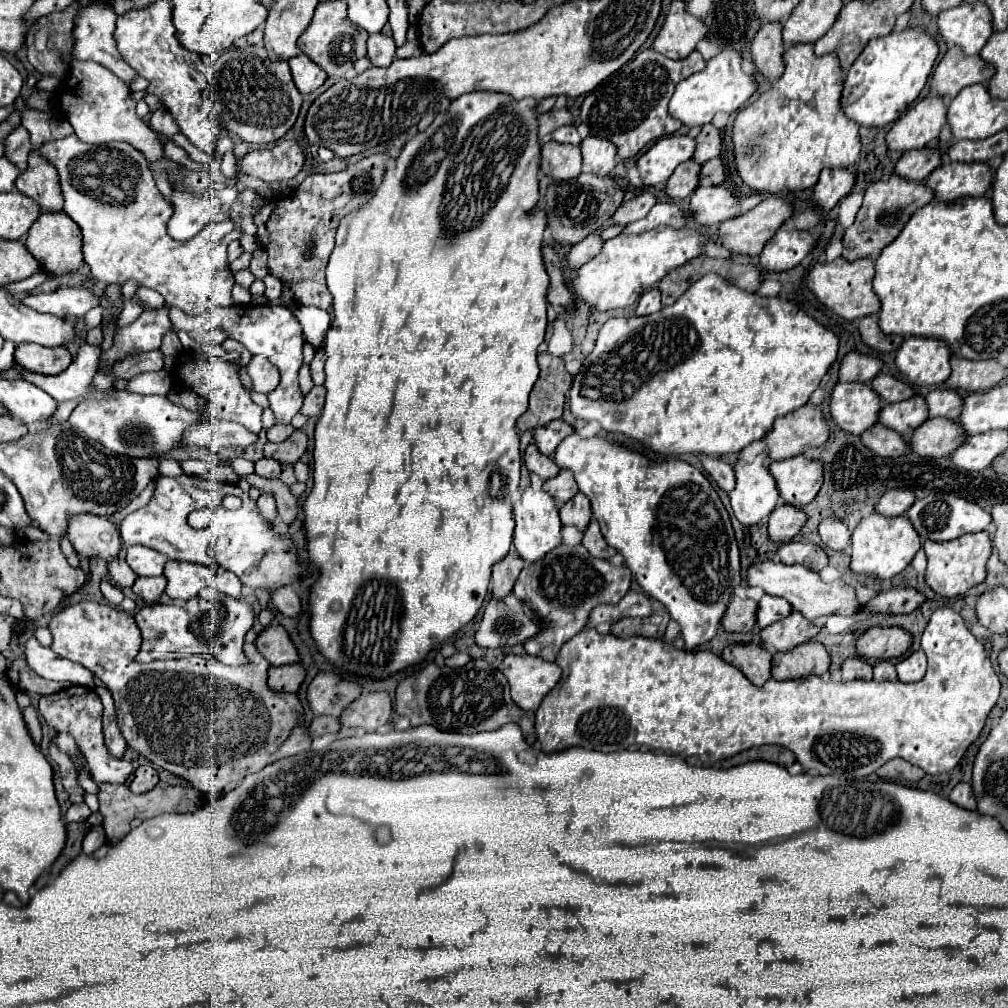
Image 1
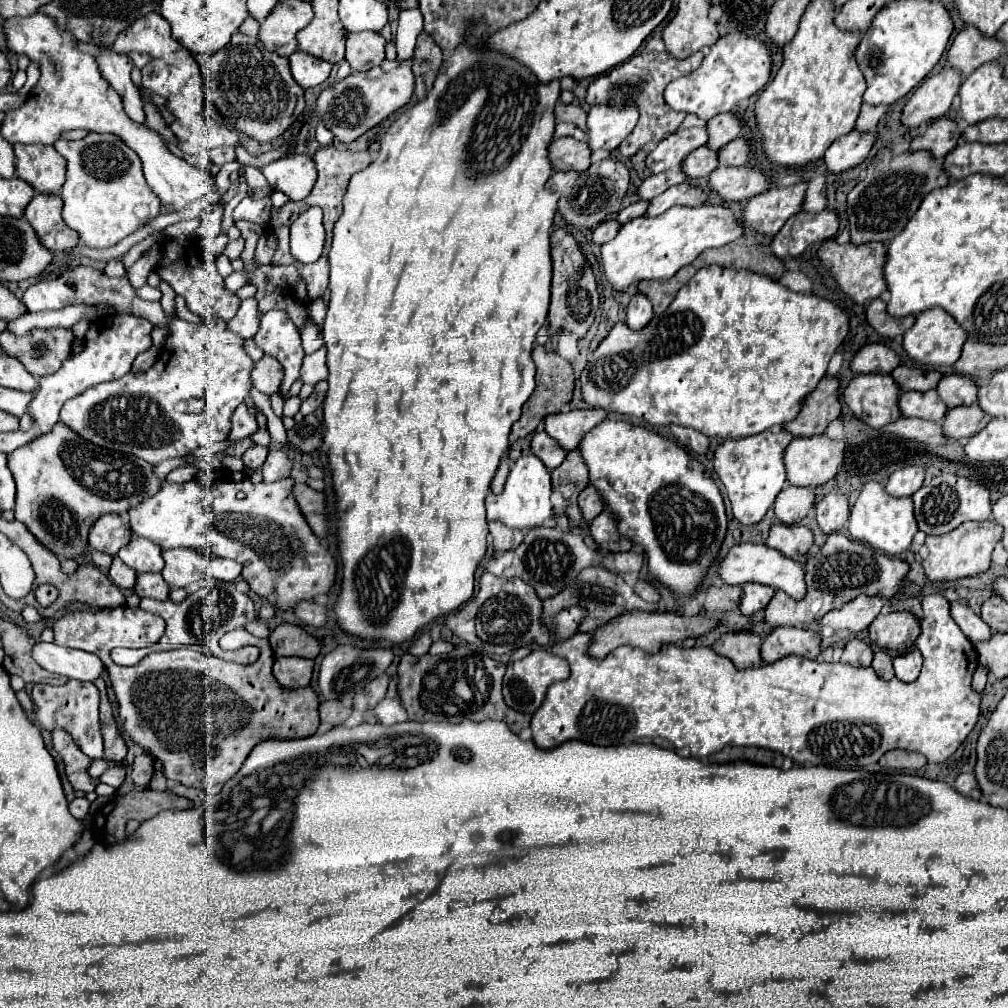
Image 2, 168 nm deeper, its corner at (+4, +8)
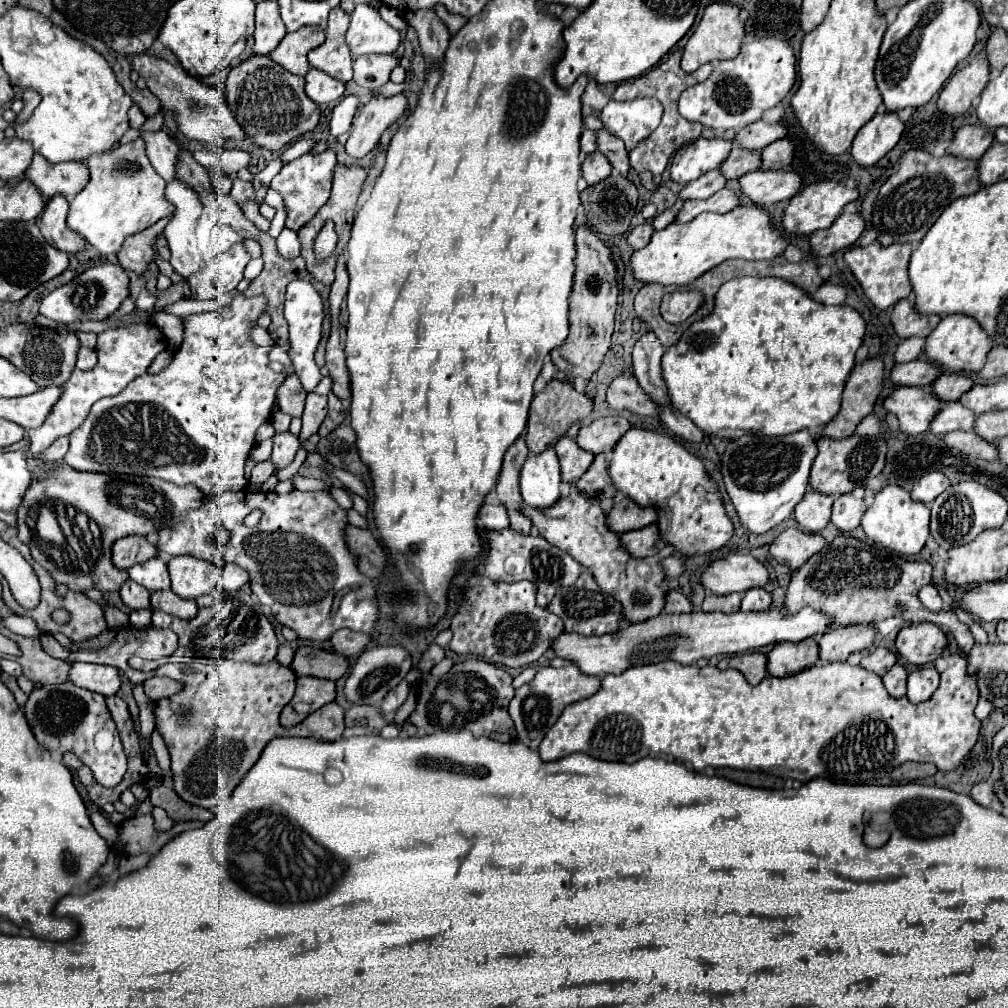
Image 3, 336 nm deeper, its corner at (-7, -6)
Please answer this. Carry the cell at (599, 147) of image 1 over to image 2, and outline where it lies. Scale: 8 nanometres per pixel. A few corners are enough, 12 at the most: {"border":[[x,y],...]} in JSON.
{"border":[[591,106],[591,150],[613,152],[633,132],[637,106]]}

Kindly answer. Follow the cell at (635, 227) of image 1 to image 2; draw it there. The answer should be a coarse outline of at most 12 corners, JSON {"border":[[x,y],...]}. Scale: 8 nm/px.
{"border":[[689,182],[671,186],[651,200],[645,216],[671,206],[701,206],[707,192]]}

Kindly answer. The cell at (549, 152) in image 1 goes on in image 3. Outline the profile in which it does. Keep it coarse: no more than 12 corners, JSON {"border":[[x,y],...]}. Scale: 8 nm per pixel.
{"border":[[592,152],[582,162],[582,176],[588,184],[610,176],[606,156]]}

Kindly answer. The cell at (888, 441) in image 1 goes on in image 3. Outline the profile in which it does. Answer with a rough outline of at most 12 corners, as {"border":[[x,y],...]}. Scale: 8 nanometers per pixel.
{"border":[[972,430],[944,434],[946,448],[964,456],[996,460],[996,444]]}

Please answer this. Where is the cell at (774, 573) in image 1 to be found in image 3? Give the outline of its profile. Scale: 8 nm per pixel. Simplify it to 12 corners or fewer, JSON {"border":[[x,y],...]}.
{"border":[[728,554],[704,570],[712,594],[746,594],[768,586],[766,566]]}

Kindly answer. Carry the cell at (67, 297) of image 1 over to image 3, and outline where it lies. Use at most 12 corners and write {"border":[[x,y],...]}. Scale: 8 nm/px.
{"border":[[100,264],[50,292],[40,314],[106,320],[130,296],[128,274]]}

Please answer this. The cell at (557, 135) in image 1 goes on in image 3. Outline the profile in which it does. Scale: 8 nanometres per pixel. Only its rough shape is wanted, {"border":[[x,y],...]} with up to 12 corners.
{"border":[[592,130],[580,136],[580,150],[590,154],[596,150],[596,136]]}

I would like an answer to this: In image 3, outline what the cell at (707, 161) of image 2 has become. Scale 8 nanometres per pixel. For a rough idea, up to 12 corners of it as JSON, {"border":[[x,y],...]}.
{"border":[[734,146],[720,164],[726,180],[758,170],[760,154]]}

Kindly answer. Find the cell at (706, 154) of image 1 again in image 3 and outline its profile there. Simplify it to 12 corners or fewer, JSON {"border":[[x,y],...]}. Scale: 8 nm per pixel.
{"border":[[762,120],[742,128],[734,144],[760,150],[784,138],[782,124]]}

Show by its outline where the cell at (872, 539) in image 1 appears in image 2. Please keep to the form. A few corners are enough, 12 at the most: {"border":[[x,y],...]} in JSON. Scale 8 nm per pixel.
{"border":[[867,482],[851,508],[849,532],[889,556],[915,532],[911,496]]}

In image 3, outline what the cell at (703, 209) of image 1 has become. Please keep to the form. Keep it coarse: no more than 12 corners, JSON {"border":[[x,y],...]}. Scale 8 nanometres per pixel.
{"border":[[754,170],[738,182],[760,208],[790,200],[798,174]]}

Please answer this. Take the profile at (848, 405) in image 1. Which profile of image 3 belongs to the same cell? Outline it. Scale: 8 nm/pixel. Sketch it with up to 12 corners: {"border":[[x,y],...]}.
{"border":[[900,386],[882,408],[902,434],[928,430],[940,400],[930,388]]}

